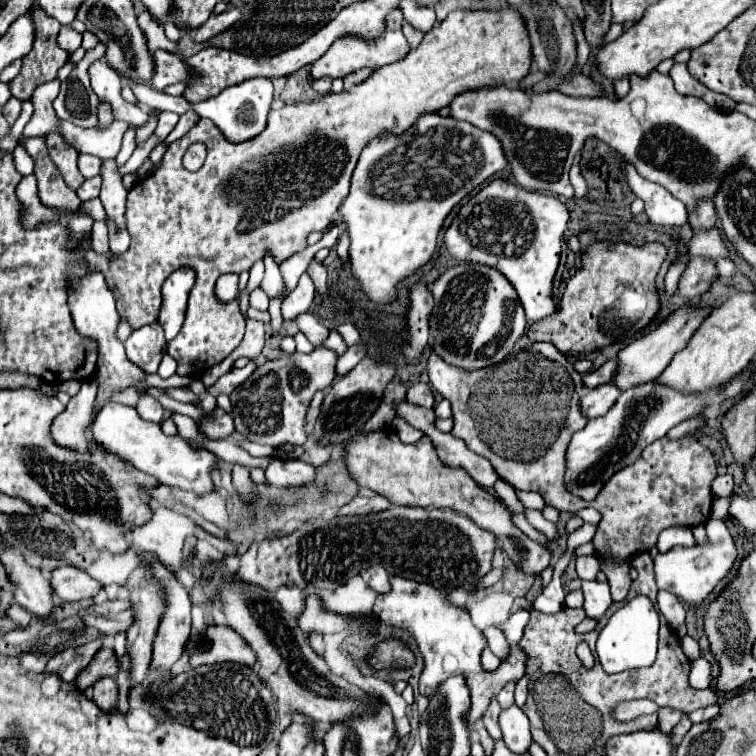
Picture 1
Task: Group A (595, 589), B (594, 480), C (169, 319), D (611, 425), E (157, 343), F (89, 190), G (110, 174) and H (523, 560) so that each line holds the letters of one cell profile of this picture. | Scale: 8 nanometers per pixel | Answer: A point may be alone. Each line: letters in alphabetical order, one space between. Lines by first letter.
A
B D
C
E
F
G
H

